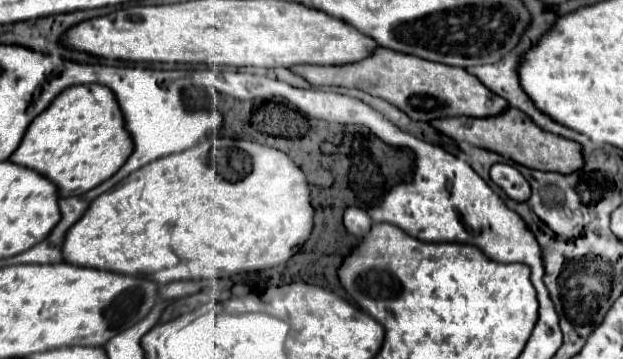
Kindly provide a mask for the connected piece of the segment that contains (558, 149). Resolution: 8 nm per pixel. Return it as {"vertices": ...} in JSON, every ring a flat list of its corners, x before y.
{"vertices":[[506,108,504,112,488,118,470,118,470,116,454,116,454,118,438,118,430,122,440,134,450,136,456,142,468,142,474,148,492,150,516,164,546,170,546,172,562,172,570,174,582,166,580,146,572,140,566,140,556,134,546,134,544,130,536,128,526,114,514,108]]}

